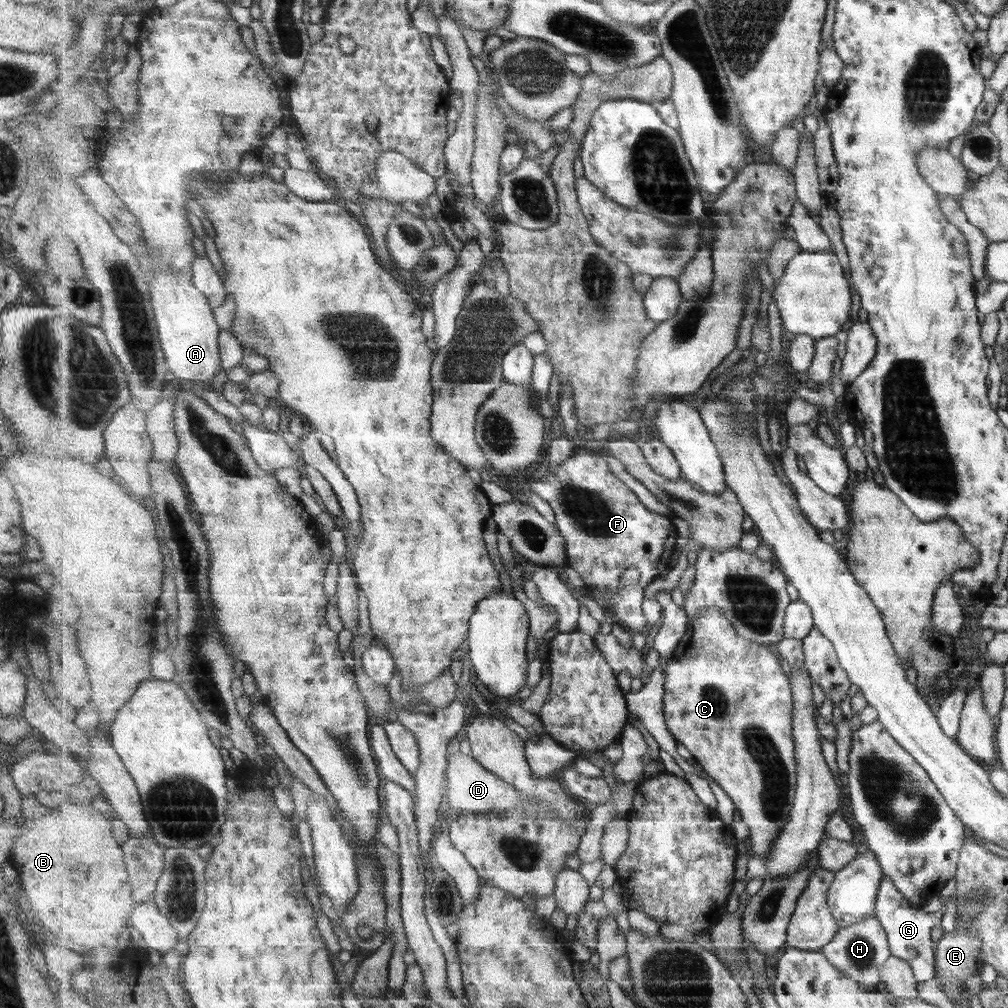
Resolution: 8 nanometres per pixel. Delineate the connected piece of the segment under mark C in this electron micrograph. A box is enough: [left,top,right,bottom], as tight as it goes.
[663,606,797,864]

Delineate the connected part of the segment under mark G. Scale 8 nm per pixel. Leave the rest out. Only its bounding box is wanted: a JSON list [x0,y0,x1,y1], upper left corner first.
[874,874,956,982]

